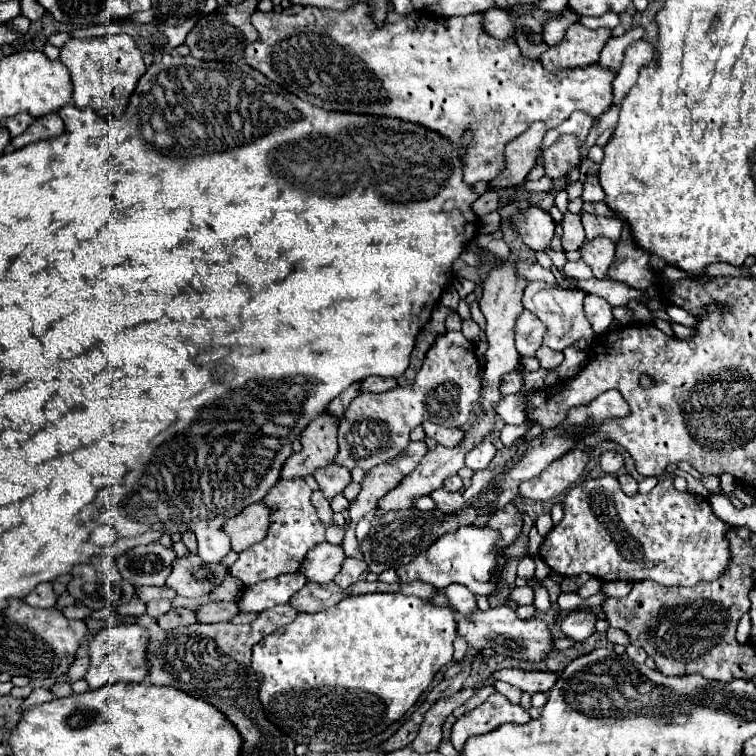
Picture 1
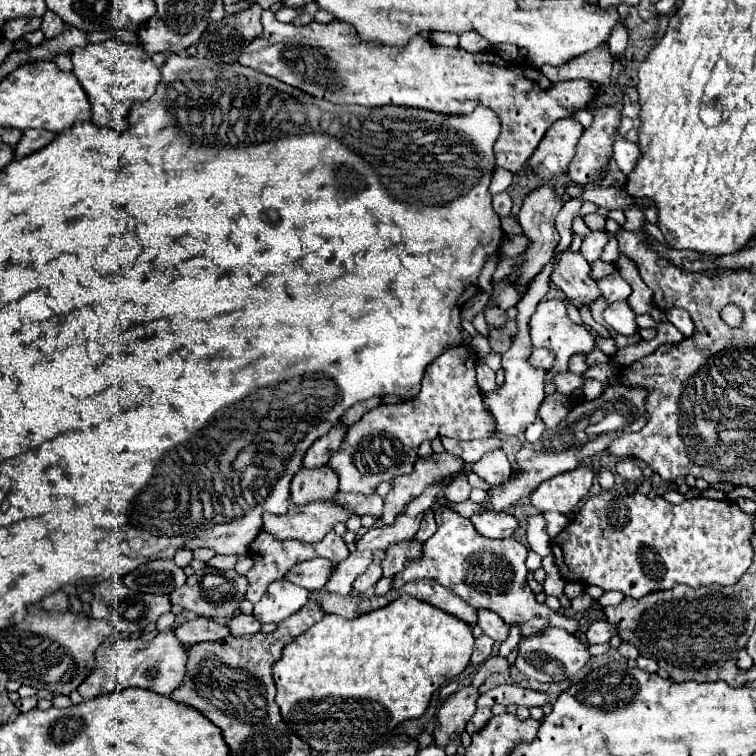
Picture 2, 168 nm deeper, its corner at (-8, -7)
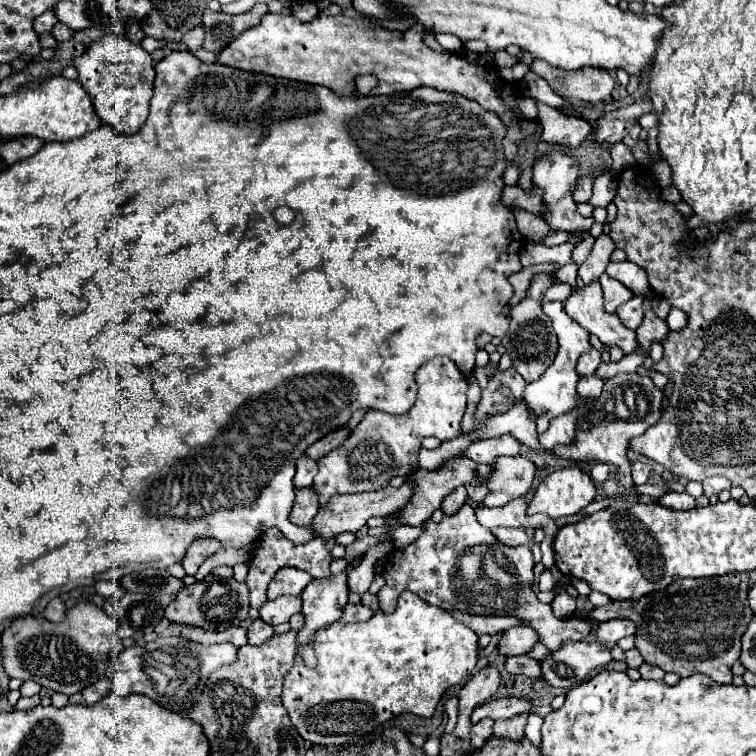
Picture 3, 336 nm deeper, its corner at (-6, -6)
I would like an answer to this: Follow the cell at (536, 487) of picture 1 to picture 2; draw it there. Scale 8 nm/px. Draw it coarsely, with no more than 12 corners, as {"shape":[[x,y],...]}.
{"shape":[[586,465],[544,481],[530,495],[542,513],[566,515],[586,499]]}

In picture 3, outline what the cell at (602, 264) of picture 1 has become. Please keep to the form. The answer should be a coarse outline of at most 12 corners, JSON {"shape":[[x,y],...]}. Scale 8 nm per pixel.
{"shape":[[602,274],[604,310],[614,314],[634,296],[622,282]]}

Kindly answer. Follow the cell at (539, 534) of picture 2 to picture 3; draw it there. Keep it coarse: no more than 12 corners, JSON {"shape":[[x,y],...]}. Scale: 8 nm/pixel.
{"shape":[[500,456],[484,506],[504,506],[532,488],[536,466]]}

